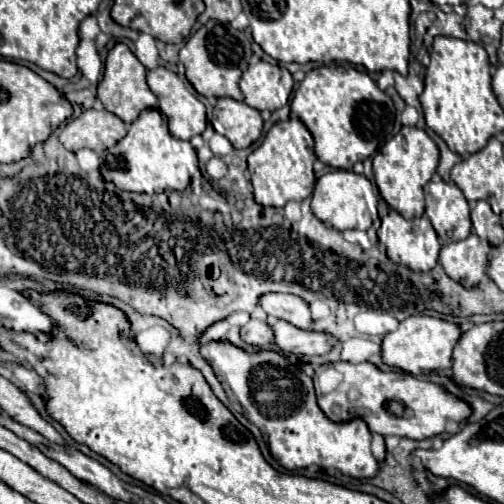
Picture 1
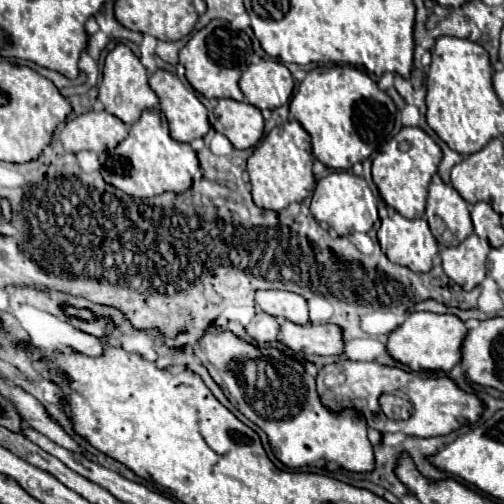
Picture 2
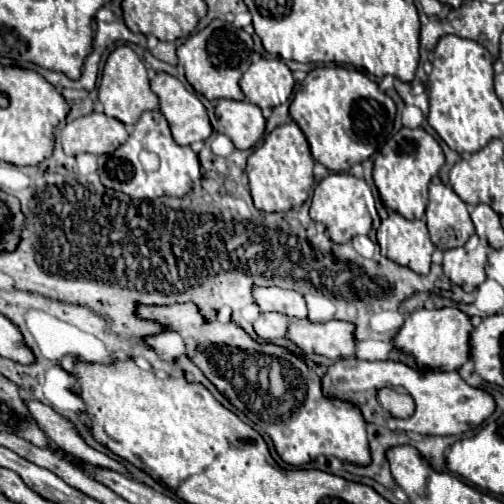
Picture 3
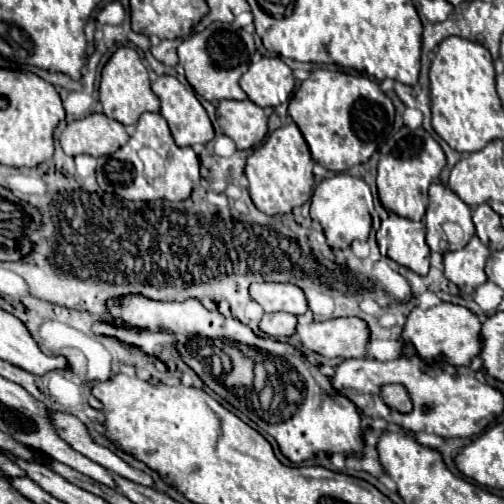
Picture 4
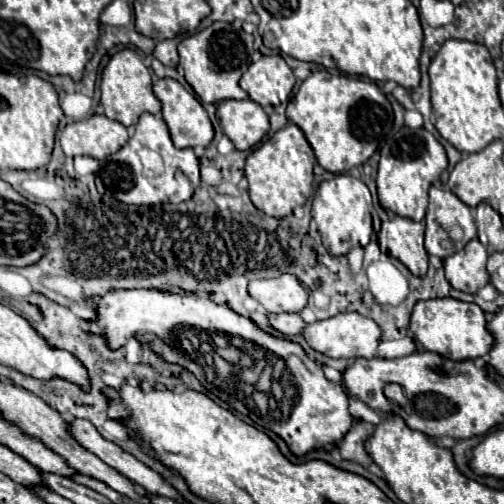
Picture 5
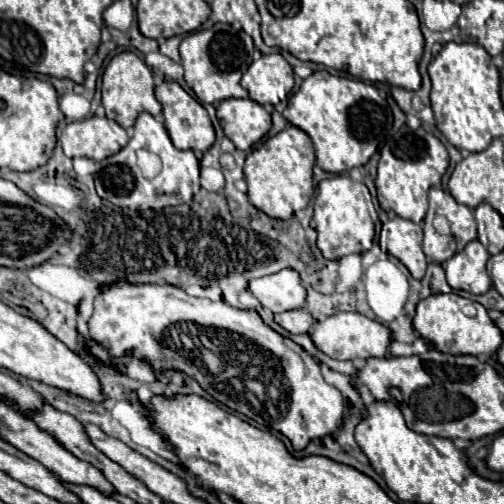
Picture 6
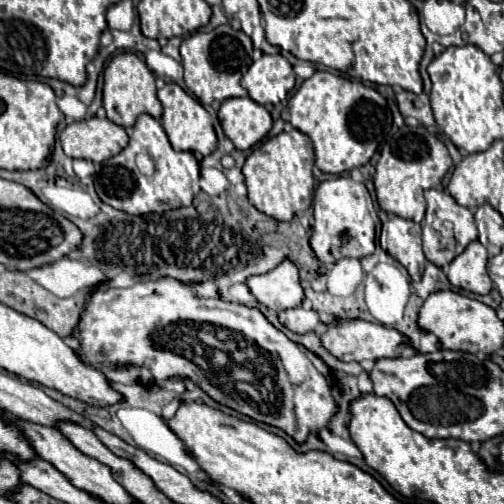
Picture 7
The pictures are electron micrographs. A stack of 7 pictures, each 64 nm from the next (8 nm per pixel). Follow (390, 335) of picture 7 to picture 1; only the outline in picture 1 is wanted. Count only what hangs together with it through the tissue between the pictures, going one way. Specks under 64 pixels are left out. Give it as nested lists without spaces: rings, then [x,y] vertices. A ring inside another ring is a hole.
[[[274,316],[268,318],[274,330],[274,342],[280,346],[284,354],[326,354],[332,350],[332,336],[328,332],[302,330],[286,320],[278,320]]]

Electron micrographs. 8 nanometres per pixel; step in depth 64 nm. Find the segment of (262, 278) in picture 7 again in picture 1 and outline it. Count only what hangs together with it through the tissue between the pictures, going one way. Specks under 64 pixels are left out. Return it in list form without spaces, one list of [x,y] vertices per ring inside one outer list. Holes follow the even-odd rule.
[[[268,292],[260,296],[260,306],[268,316],[282,318],[298,328],[312,328],[312,318],[308,304],[296,294],[278,294]]]

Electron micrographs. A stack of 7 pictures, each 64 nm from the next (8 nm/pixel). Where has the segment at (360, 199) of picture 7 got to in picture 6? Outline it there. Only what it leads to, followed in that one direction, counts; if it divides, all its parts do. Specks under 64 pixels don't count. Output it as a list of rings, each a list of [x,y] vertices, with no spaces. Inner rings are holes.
[[[348,174],[322,180],[314,196],[314,222],[316,222],[316,246],[326,260],[340,260],[346,254],[364,254],[372,248],[377,211],[371,194],[362,184],[350,180]]]

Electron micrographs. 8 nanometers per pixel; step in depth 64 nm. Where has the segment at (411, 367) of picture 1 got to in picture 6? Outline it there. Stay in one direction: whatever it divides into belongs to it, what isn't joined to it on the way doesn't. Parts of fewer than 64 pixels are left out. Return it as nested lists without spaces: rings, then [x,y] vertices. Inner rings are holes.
[[[454,292],[432,294],[426,300],[422,300],[416,308],[414,330],[422,338],[428,338],[434,344],[434,348],[440,348],[440,352],[452,352],[452,354],[472,354],[472,356],[486,354],[486,356],[490,356],[502,344],[502,332],[490,318],[488,310],[482,304],[462,298]]]

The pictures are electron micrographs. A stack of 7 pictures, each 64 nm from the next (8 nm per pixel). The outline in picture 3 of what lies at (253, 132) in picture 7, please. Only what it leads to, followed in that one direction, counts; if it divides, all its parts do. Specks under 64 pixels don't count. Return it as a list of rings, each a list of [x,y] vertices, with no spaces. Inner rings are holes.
[[[220,100],[216,106],[216,118],[224,128],[224,134],[234,142],[238,150],[248,150],[264,136],[266,120],[262,110],[252,102]]]

